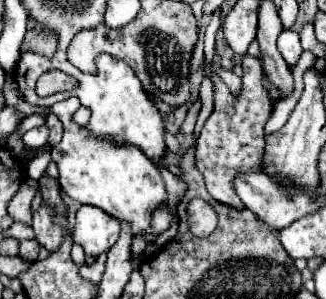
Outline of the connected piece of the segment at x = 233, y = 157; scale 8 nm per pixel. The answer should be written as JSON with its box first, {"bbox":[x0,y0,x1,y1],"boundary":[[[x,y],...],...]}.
{"bbox":[196,55,272,209],"boundary":[[[214,55],[214,113],[204,123],[198,147],[196,147],[196,169],[204,175],[208,193],[222,205],[244,209],[240,197],[236,197],[232,187],[232,177],[238,169],[254,169],[262,171],[262,153],[264,153],[264,125],[272,115],[272,101],[268,91],[262,87],[262,65],[258,57],[244,55],[242,63],[246,63],[242,75],[242,93],[234,97],[230,89],[216,75],[216,67],[220,65],[220,57]]]}

